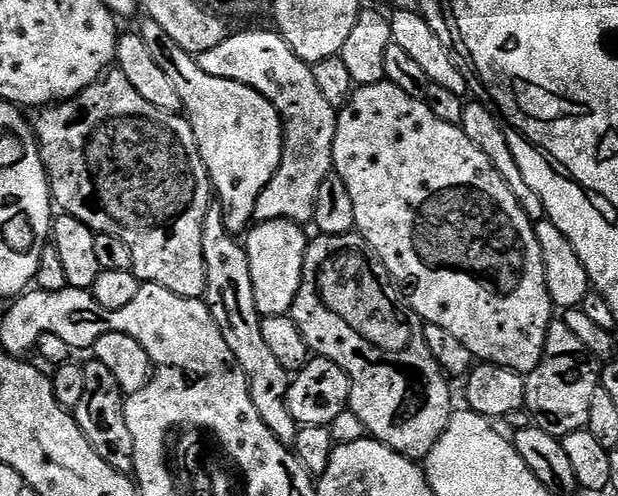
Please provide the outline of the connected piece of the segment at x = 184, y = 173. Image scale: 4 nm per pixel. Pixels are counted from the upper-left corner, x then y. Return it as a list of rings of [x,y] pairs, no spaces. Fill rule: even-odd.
[[[110,70],[87,86],[78,96],[72,96],[70,100],[62,100],[52,106],[46,106],[36,113],[35,131],[37,133],[37,145],[41,151],[41,161],[45,167],[45,173],[49,175],[49,190],[55,201],[56,207],[66,216],[79,218],[94,234],[115,234],[131,246],[131,262],[133,272],[139,279],[147,284],[158,284],[167,290],[171,290],[180,296],[186,296],[192,300],[204,297],[207,282],[205,273],[205,259],[203,258],[203,222],[211,203],[211,185],[207,166],[203,166],[203,158],[199,154],[199,146],[195,142],[195,134],[191,130],[188,120],[184,115],[167,110],[159,110],[159,106],[151,106],[131,82],[127,82],[127,74],[120,70]]]

